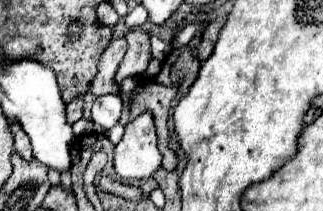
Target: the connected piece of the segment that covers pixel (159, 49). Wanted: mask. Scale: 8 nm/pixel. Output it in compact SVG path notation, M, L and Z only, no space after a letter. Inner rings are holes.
M150 36L150 44L153 58L164 60L170 50L172 51L172 45L165 43L156 36Z

